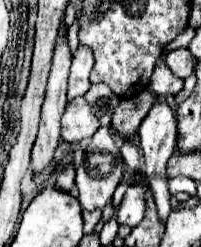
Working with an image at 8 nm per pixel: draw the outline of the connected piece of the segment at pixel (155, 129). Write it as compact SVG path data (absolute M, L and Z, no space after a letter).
M156 102L148 116L142 120L140 128L138 128L138 136L140 136L140 148L144 154L144 166L146 166L146 180L148 186L154 194L154 202L156 202L156 210L158 210L158 218L162 218L162 222L166 222L166 216L172 212L170 206L170 192L168 192L168 176L166 176L166 162L172 156L174 148L176 148L176 118L172 108L166 102Z

